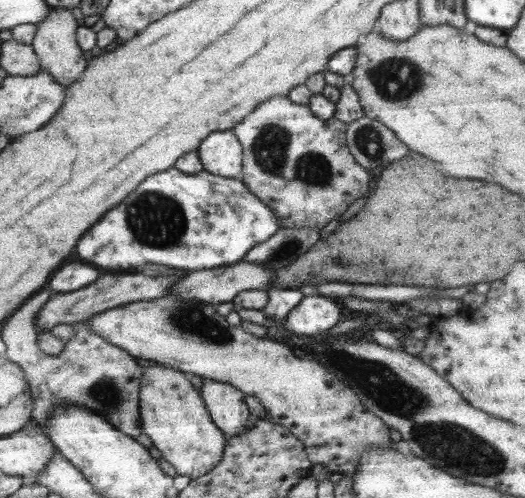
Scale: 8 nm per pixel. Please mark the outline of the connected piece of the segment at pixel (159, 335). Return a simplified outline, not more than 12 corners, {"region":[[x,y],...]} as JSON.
{"region":[[168,294],[80,324],[256,396],[313,464],[397,447],[324,364]]}

